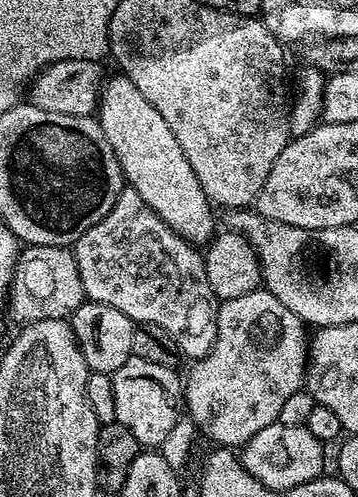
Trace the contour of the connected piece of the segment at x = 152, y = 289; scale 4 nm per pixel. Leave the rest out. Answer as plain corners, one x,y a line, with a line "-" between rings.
126,187
121,191
102,221
85,230
77,239
73,252
86,296
92,302
112,305
136,324
161,325
175,337
184,358
199,360
213,347
217,336
217,298
207,278
202,252
175,233
133,188

